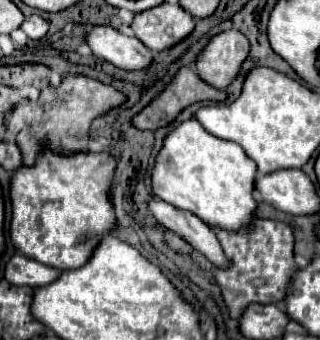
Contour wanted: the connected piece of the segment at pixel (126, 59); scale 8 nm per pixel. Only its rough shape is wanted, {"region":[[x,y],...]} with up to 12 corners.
{"region":[[94,27],[96,57],[126,71],[148,69],[152,51],[112,27]]}

